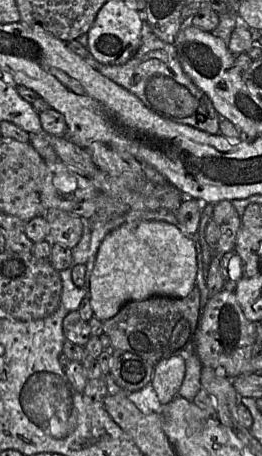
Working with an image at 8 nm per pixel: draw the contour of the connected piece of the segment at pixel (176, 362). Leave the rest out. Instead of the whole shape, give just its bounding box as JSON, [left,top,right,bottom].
[151,356,185,405]

